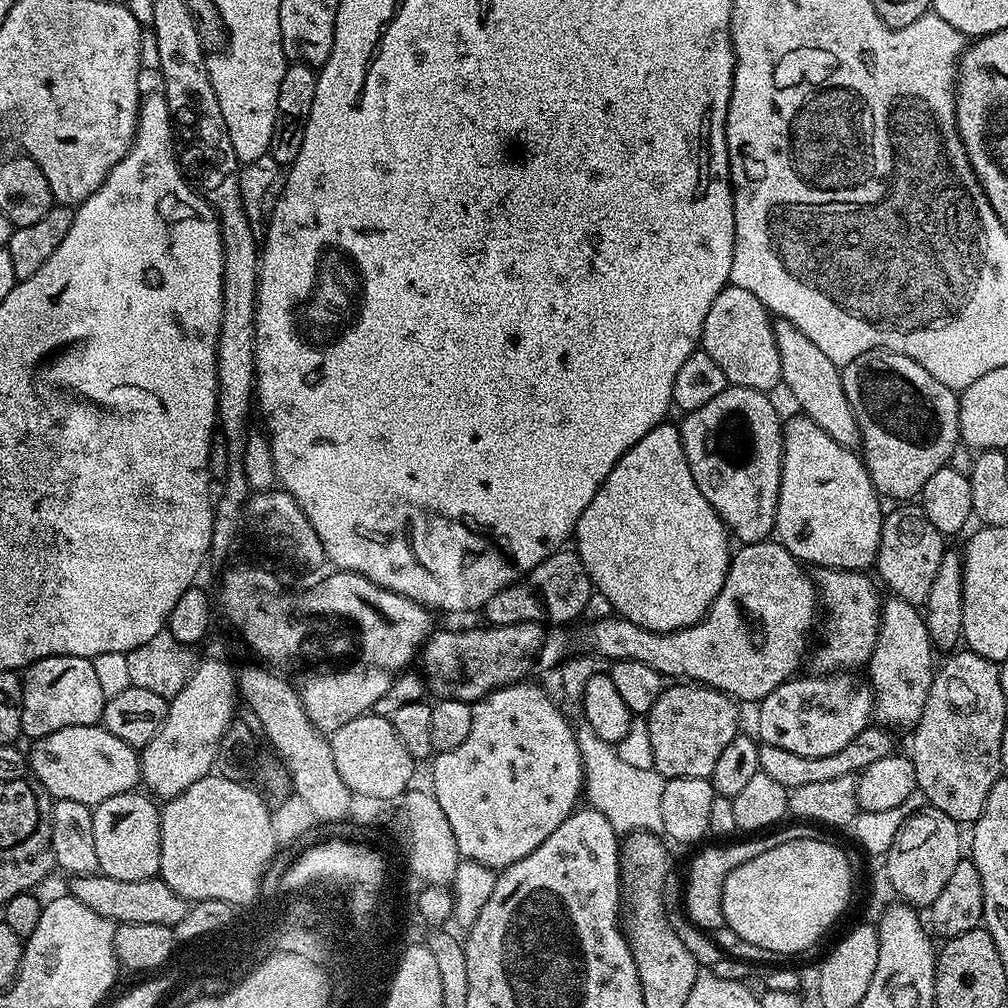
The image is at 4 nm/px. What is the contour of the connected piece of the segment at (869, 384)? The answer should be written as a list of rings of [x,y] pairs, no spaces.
[[[883,350],[852,357],[840,377],[860,427],[862,459],[877,493],[896,500],[892,502],[919,497],[930,477],[949,467],[948,459],[961,443],[957,393],[930,375],[924,365]]]

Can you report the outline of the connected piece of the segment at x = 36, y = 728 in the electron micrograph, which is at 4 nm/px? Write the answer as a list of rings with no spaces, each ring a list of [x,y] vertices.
[[[51,656],[35,660],[23,673],[22,726],[25,737],[39,738],[54,734],[66,726],[90,726],[104,719],[104,695],[86,656]]]

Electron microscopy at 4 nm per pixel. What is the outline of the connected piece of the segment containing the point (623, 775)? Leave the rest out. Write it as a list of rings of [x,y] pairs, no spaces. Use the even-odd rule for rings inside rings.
[[[579,723],[575,727],[576,741],[580,757],[583,760],[584,780],[582,788],[587,803],[600,813],[606,815],[607,820],[614,826],[619,835],[625,836],[630,832],[654,832],[659,833],[662,829],[662,795],[665,789],[666,778],[655,768],[639,770],[635,766],[627,765],[618,758],[615,747],[602,742],[590,725]]]

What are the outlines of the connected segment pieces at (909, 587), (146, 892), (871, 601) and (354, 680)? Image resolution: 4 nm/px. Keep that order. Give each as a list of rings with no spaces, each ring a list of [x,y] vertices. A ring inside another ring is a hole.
[[[912,506],[893,507],[896,509],[885,515],[874,572],[878,580],[880,575],[879,583],[881,585],[884,583],[891,595],[922,606],[930,594],[934,574],[938,574],[938,566],[942,566],[942,558],[946,551],[946,545],[944,545],[946,537],[927,520],[919,507],[908,507]]]
[[[97,874],[73,876],[70,883],[72,883],[71,896],[78,898],[82,906],[90,906],[94,914],[102,914],[117,925],[130,922],[154,922],[175,929],[176,924],[182,922],[182,918],[186,918],[190,907],[189,901],[181,898],[174,890],[170,890],[170,886],[166,886],[166,882],[159,878],[142,882],[121,882],[119,878]]]
[[[822,568],[815,573],[814,583],[822,612],[828,615],[824,624],[824,637],[811,653],[817,673],[835,674],[841,670],[856,670],[867,665],[880,629],[882,596],[876,593],[877,585],[871,575],[864,572],[847,572],[845,568]]]
[[[332,570],[329,576],[322,577],[313,588],[305,590],[304,608],[308,612],[313,612],[311,615],[316,618],[345,616],[346,619],[353,620],[360,631],[360,657],[349,668],[340,668],[337,672],[312,672],[305,678],[304,685],[299,685],[301,702],[310,722],[317,725],[324,734],[338,731],[342,726],[346,726],[346,722],[354,722],[354,718],[369,715],[374,702],[378,702],[378,698],[382,698],[382,694],[386,694],[386,690],[390,688],[390,682],[394,682],[397,676],[411,665],[408,664],[411,660],[413,663],[418,649],[434,628],[433,613],[429,609],[402,594],[394,594],[370,582],[370,578],[357,572]]]

